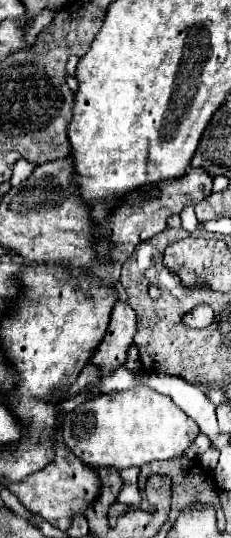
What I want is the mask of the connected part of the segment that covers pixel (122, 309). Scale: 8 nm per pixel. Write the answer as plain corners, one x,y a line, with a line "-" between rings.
118,300
112,308
108,330
92,356
92,362
102,368
102,376
108,376
126,360
126,348
134,342
134,334
136,314
126,302

